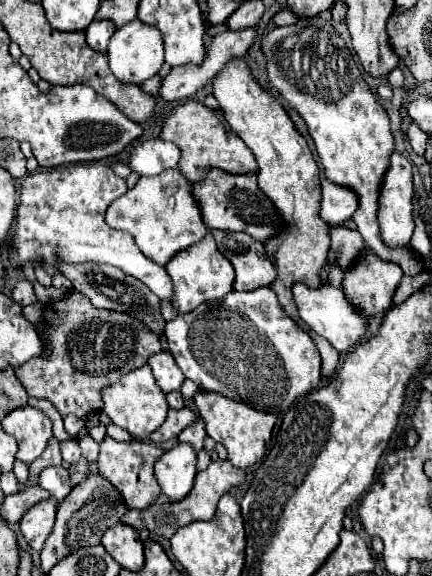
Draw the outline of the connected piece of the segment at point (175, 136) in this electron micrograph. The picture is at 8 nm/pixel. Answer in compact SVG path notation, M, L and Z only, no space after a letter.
M188 100L186 104L172 108L168 118L164 120L160 138L174 142L180 148L182 158L178 162L178 170L190 182L200 182L202 172L208 168L220 168L226 172L252 172L258 168L252 150L242 142L240 136L232 132L224 118L224 112L210 110L202 102Z

